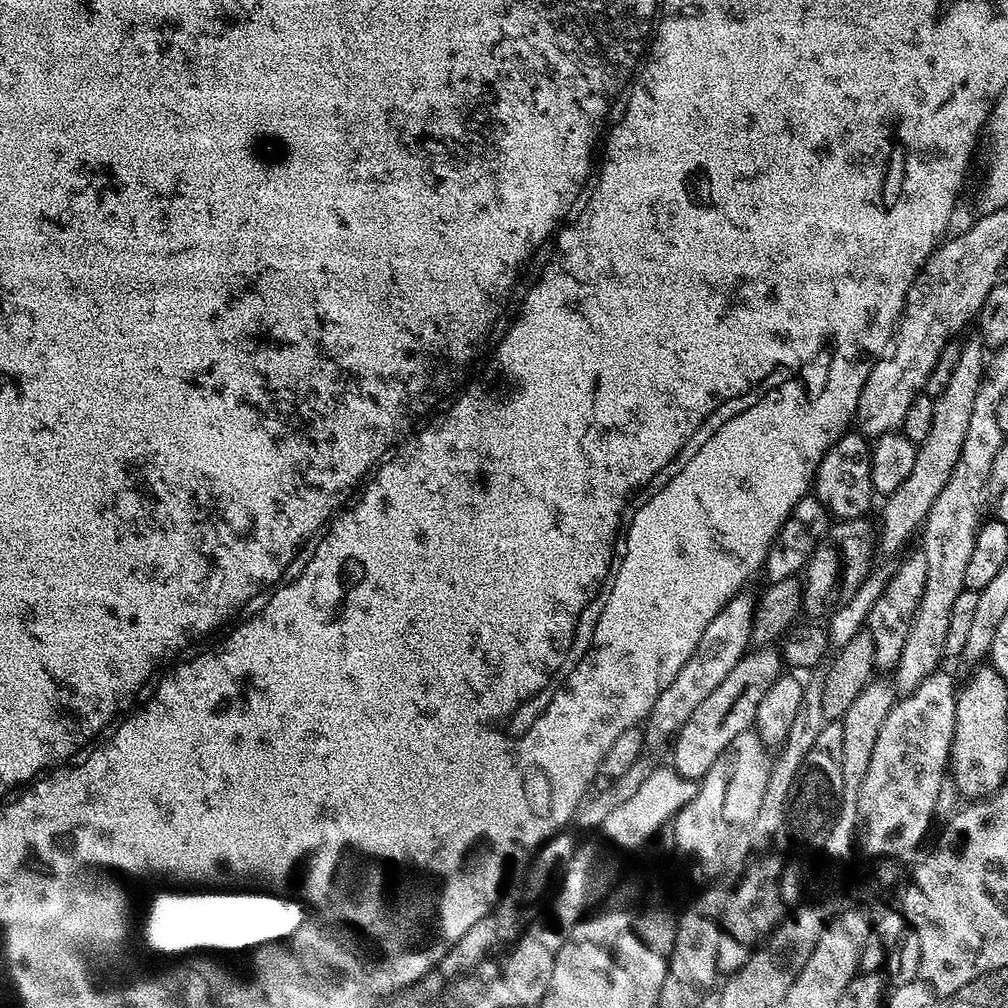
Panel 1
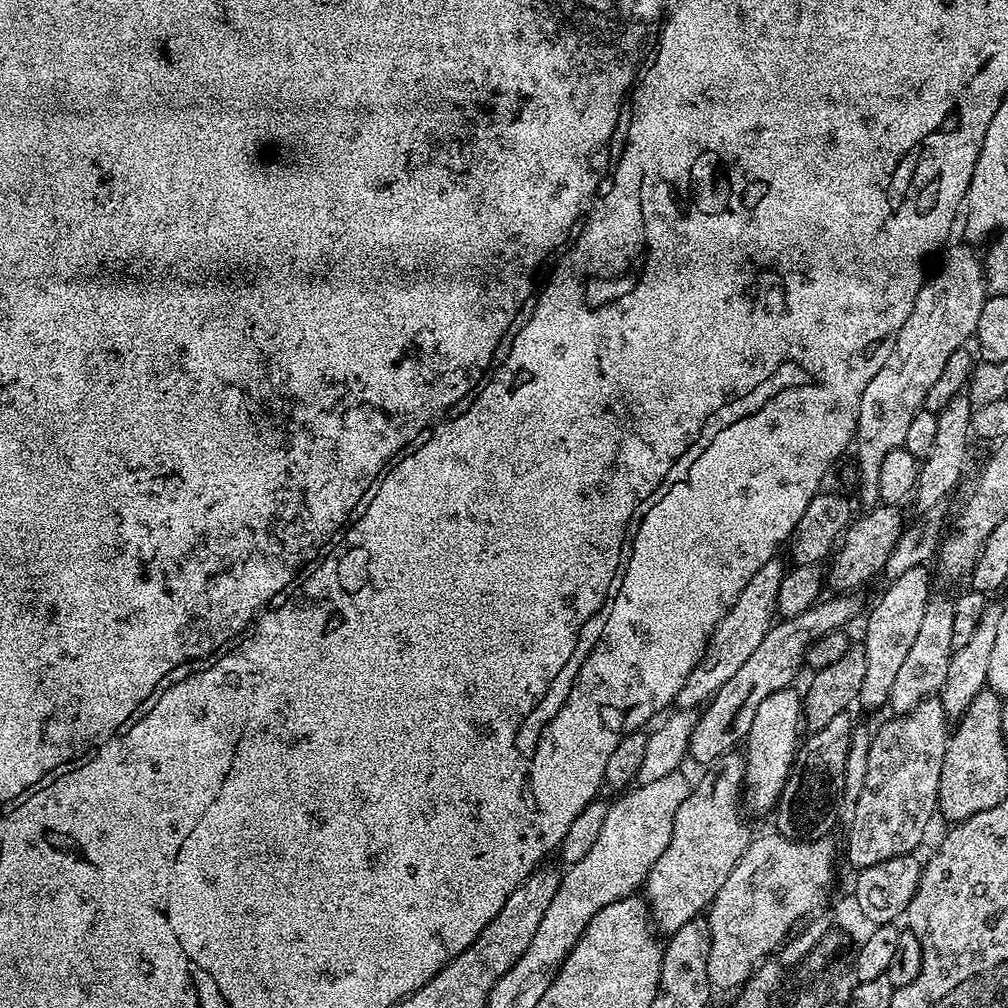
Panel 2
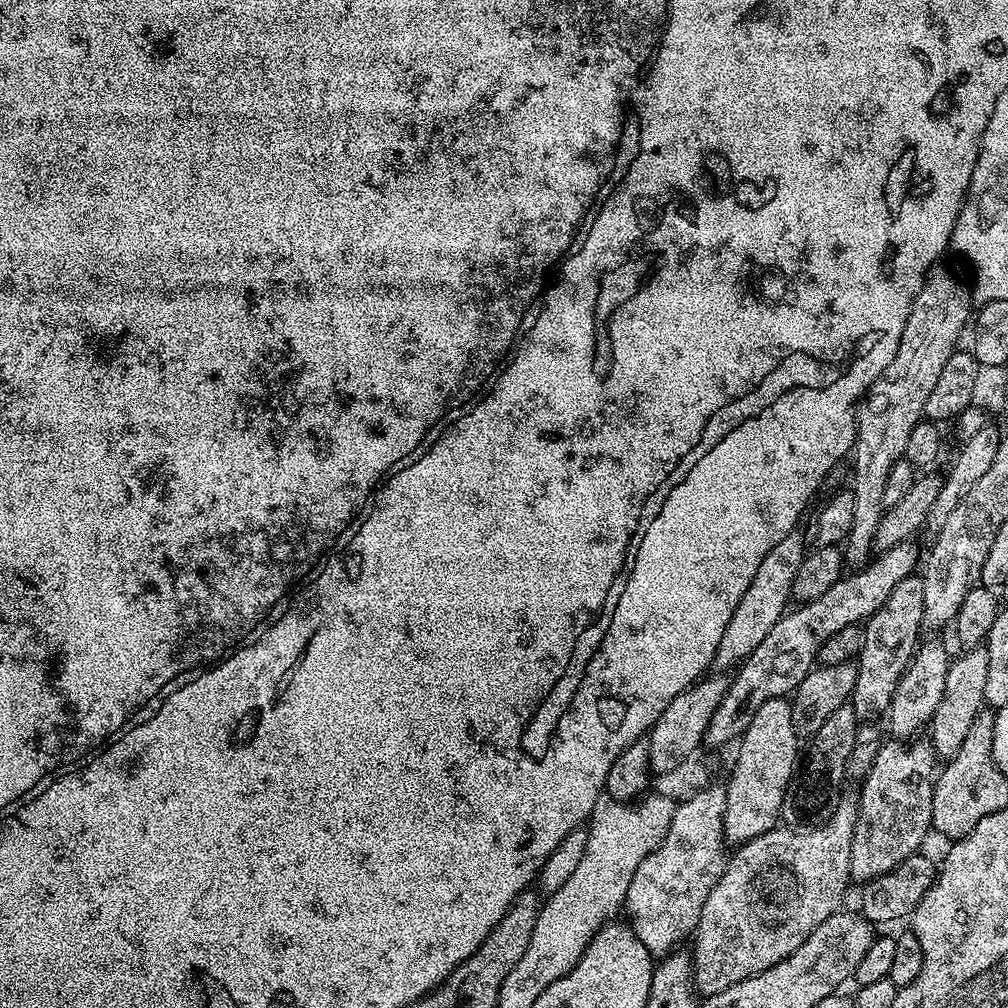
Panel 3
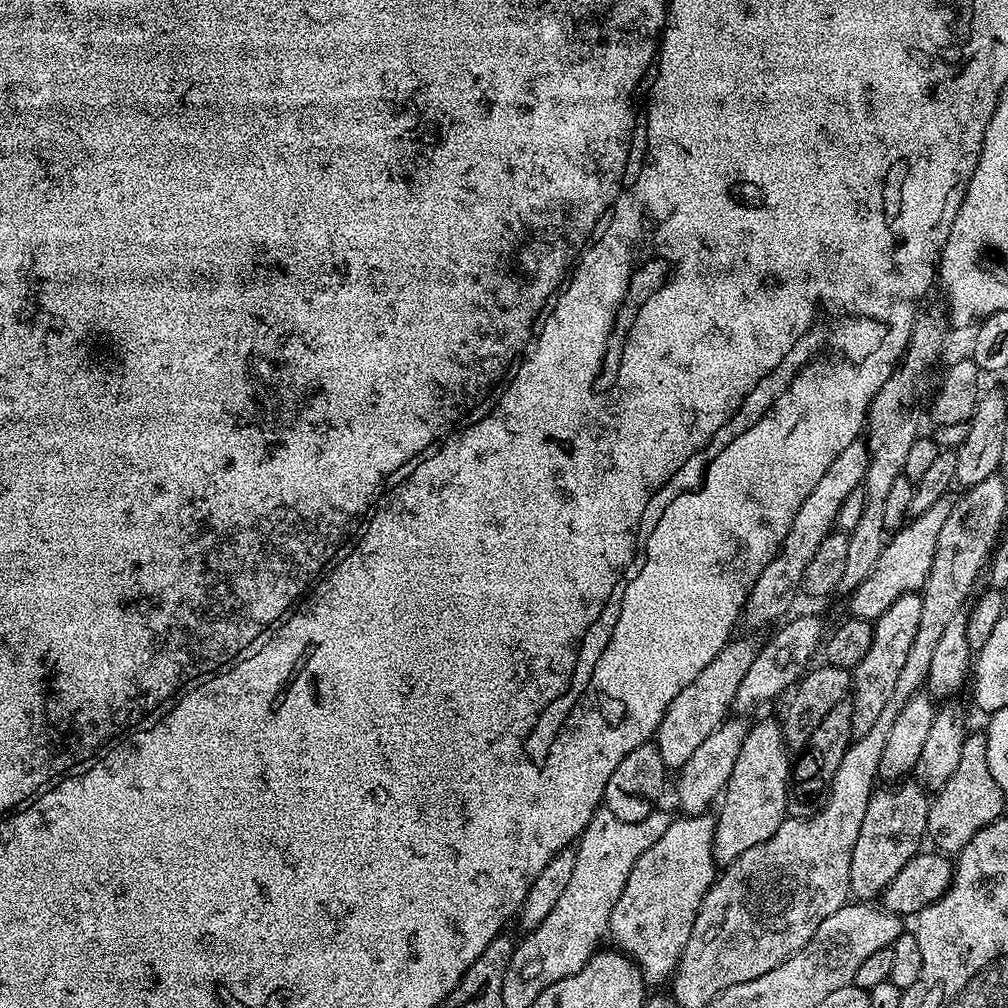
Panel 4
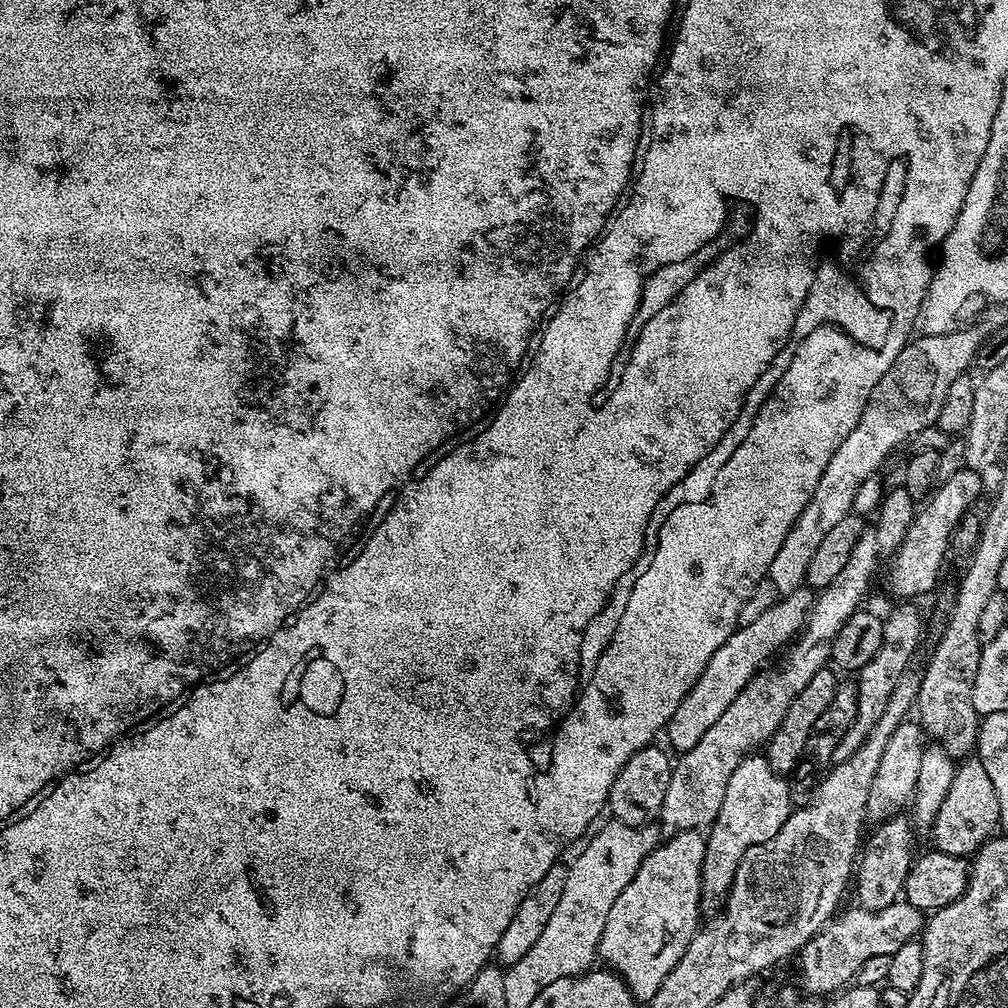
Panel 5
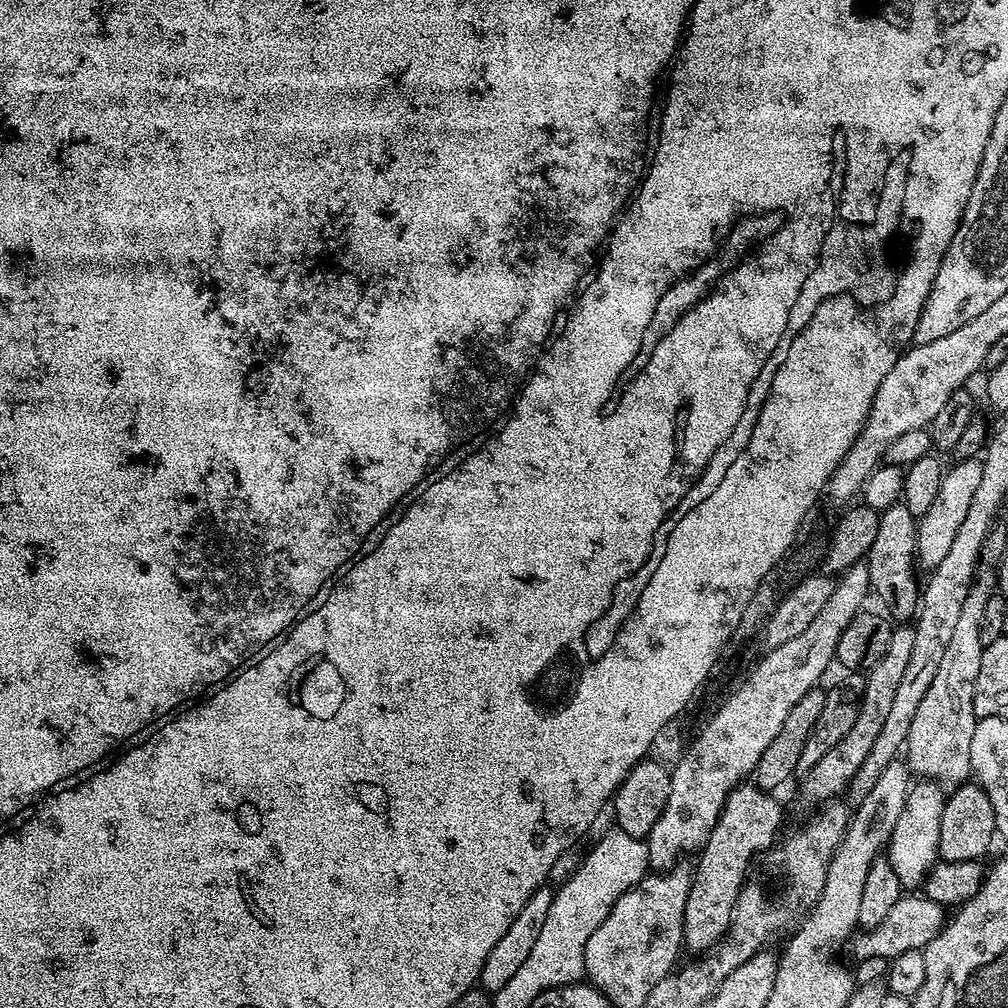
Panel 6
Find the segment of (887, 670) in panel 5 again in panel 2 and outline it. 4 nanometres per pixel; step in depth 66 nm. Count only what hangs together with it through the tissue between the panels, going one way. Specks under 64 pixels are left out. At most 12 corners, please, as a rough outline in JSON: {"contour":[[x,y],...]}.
{"contour":[[906,570],[868,612],[859,707],[888,704],[934,595]]}

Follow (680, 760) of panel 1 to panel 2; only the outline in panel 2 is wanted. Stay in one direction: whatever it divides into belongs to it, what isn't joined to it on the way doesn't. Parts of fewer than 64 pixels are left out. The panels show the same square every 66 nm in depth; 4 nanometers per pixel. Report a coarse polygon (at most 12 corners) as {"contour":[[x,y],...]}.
{"contour":[[832,594],[773,623],[697,715],[689,757],[719,760],[754,710],[793,687],[818,638],[848,626],[858,595]]}

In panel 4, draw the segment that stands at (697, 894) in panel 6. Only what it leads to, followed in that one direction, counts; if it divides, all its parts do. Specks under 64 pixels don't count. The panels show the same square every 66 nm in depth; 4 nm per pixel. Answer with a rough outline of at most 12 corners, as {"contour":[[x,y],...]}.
{"contour":[[749,727],[714,816],[732,865],[788,816],[784,729]]}

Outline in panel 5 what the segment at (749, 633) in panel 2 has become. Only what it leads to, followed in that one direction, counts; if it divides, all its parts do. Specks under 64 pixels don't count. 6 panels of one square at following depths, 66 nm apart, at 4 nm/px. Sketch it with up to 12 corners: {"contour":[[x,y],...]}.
{"contour":[[976,326],[917,335],[826,462],[767,579],[805,583],[826,533],[973,367]]}

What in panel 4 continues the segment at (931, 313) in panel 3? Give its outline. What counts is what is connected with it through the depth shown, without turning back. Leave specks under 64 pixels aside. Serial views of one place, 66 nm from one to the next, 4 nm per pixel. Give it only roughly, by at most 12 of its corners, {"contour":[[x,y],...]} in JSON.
{"contour":[[921,315],[902,363],[866,417],[870,453],[839,591],[874,570],[886,493],[918,438],[912,399],[940,356],[944,328]]}

